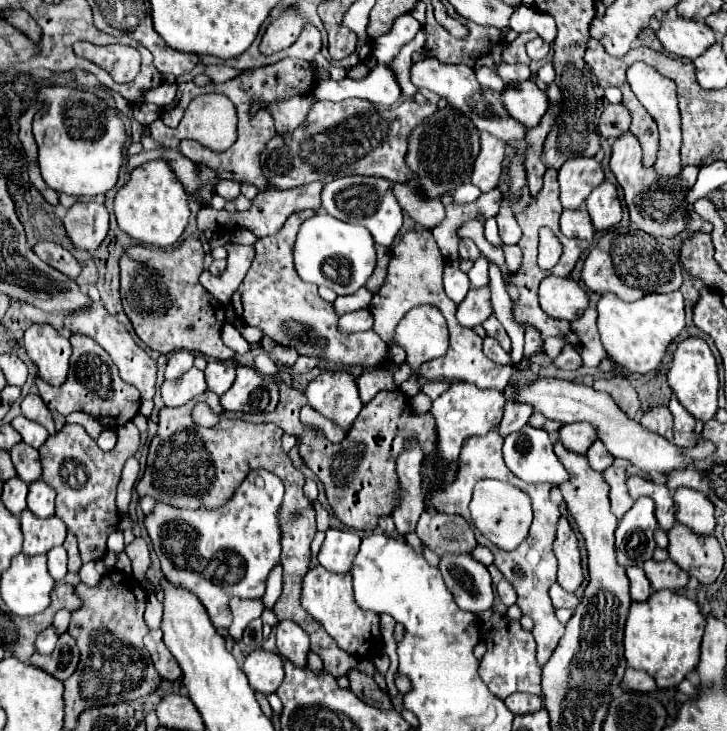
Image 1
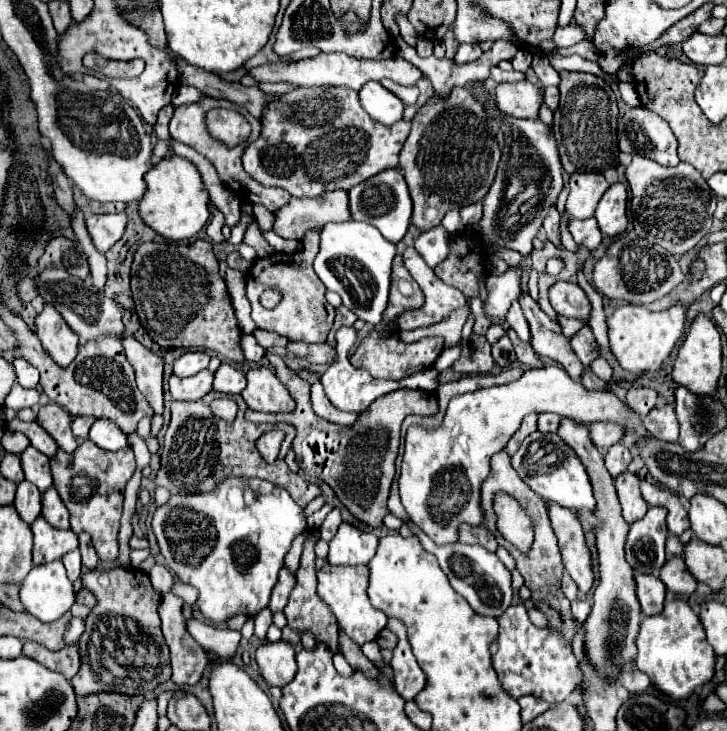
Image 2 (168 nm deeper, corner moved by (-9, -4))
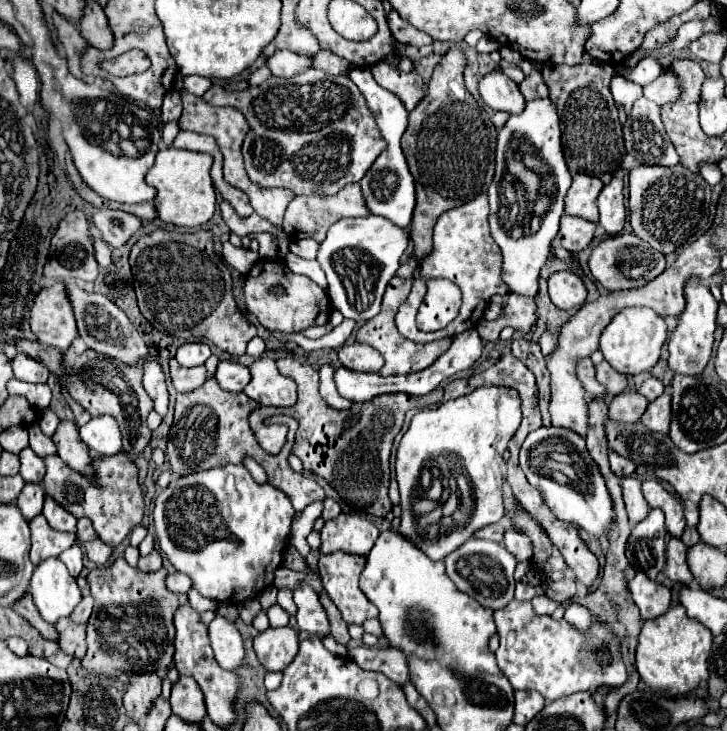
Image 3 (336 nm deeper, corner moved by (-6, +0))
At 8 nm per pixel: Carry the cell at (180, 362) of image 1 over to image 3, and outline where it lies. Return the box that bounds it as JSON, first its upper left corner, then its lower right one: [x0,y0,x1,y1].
[177,342,211,366]

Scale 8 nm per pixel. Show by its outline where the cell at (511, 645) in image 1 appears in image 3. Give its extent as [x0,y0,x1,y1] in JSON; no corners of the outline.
[495,600,627,700]

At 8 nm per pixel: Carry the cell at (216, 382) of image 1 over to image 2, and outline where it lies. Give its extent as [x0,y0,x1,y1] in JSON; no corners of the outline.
[214,362,246,394]

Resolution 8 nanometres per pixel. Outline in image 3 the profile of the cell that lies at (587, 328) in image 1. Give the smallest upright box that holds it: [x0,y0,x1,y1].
[595,362,627,396]

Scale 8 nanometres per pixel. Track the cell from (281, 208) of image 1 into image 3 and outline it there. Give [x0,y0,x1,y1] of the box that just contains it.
[283,184,369,242]

